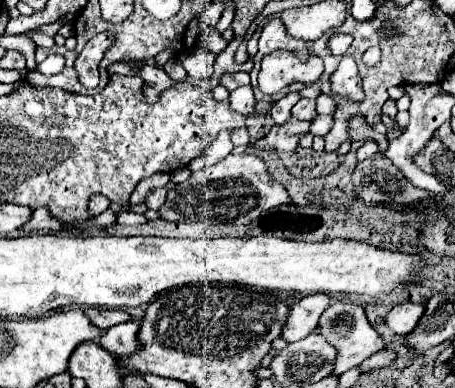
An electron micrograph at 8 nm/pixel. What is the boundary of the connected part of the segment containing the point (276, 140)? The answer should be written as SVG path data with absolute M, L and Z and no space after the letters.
M292 120L292 122L286 122L286 124L282 124L282 126L274 126L266 138L258 140L258 146L292 152L292 150L298 148L300 136L306 134L306 132L310 132L310 124L312 124L312 122Z

